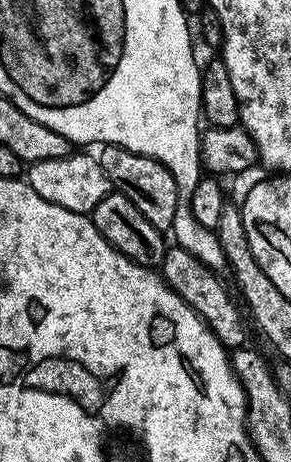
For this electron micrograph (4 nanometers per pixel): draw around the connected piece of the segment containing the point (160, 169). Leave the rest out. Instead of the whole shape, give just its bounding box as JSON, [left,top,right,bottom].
[98,144,178,232]

